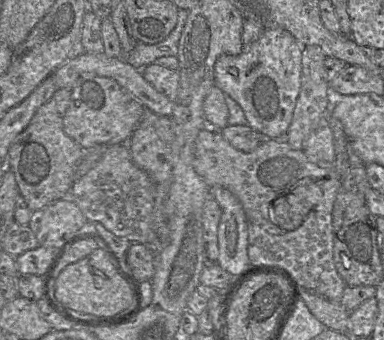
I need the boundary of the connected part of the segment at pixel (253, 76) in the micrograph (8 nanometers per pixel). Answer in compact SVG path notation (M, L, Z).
M265 29L260 38L239 55L223 54L214 64L215 86L228 94L242 108L247 125L265 138L283 139L293 117L294 107L301 87L301 58L303 46L287 30Z

